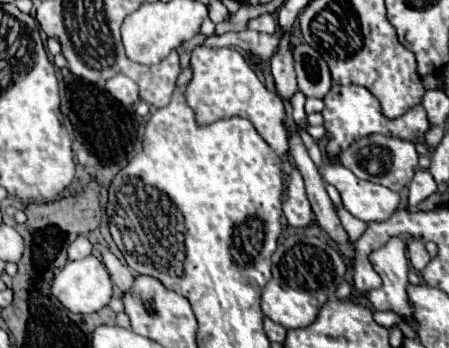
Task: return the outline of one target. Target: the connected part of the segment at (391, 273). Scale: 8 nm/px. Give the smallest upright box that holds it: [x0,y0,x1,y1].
[368,238,418,332]

